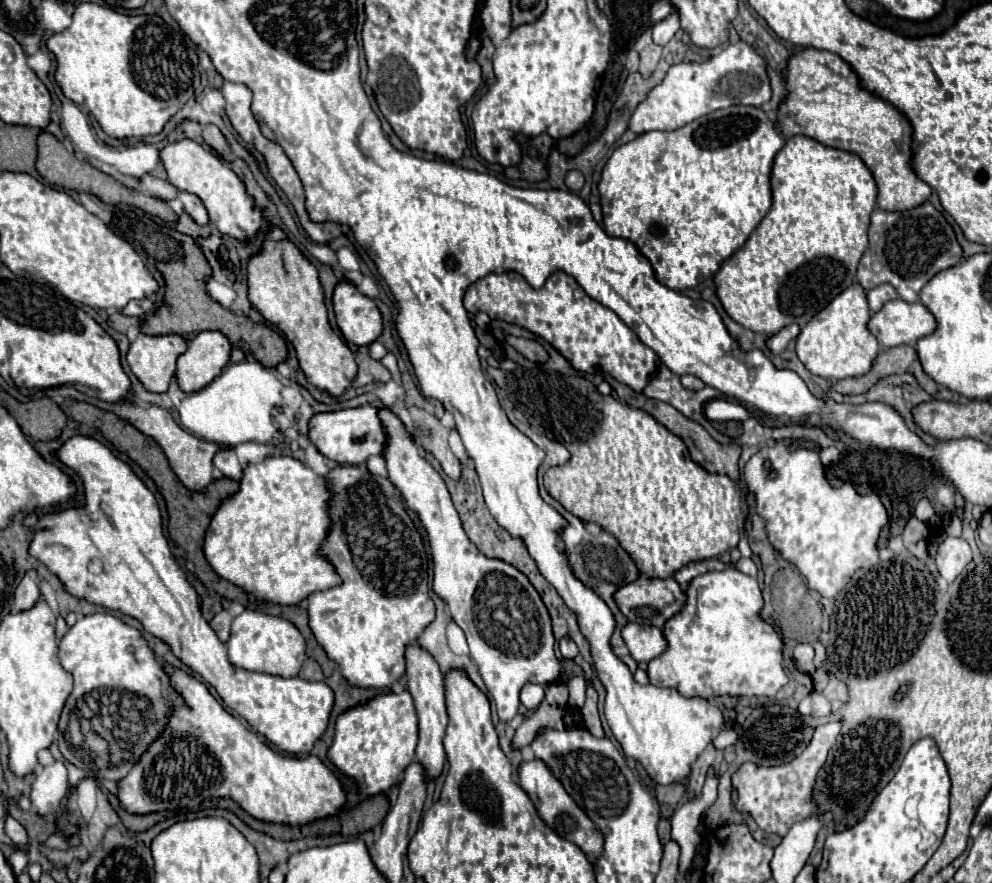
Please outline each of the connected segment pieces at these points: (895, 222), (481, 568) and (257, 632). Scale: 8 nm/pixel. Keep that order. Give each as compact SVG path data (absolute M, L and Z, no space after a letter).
M925 202L913 210L887 212L873 210L869 226L869 248L857 268L857 282L871 290L889 282L905 302L917 302L921 288L941 270L957 266L963 260L963 248L945 216Z
M383 408L379 412L379 418L381 418L385 432L389 436L385 456L383 456L387 462L387 470L389 470L389 480L401 492L405 504L417 514L417 518L421 520L421 524L427 532L427 538L429 538L431 556L433 556L433 592L445 600L453 622L465 632L467 644L471 650L471 658L475 660L479 674L495 700L497 714L503 722L509 722L519 710L519 704L521 704L519 692L525 684L529 684L529 682L531 684L561 682L561 662L555 656L555 636L551 630L551 616L549 616L541 596L537 594L537 590L529 582L525 582L525 578L521 574L517 574L519 570L515 566L511 566L503 560L483 556L475 548L475 544L471 544L471 540L467 540L467 534L461 528L459 514L455 512L455 506L451 502L451 496L447 492L443 478L431 468L431 464L425 458L421 458L417 446L407 436L397 414L389 408Z
M243 610L231 626L231 636L227 640L229 662L243 670L265 672L273 676L297 676L305 660L305 640L303 634L285 618L269 616L259 610Z

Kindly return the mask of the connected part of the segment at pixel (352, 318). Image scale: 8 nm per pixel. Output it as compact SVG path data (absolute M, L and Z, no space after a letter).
M341 282L333 292L337 326L347 342L369 346L383 332L383 318L377 304L363 296L355 284Z

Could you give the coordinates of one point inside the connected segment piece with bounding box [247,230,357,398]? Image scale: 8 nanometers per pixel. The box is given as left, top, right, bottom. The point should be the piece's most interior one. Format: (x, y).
(283, 285)

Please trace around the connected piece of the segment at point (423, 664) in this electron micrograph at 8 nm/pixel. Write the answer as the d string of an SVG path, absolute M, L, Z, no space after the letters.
M417 642L407 646L405 658L407 658L407 688L409 688L409 694L413 696L415 712L419 718L419 742L415 748L415 756L425 770L427 782L431 782L439 778L439 774L443 772L443 764L445 764L445 750L443 750L443 736L447 728L445 682L443 682L443 674L439 672L439 666L435 664L435 660L431 660L431 656L427 656L427 652L423 652L423 648L419 648Z

